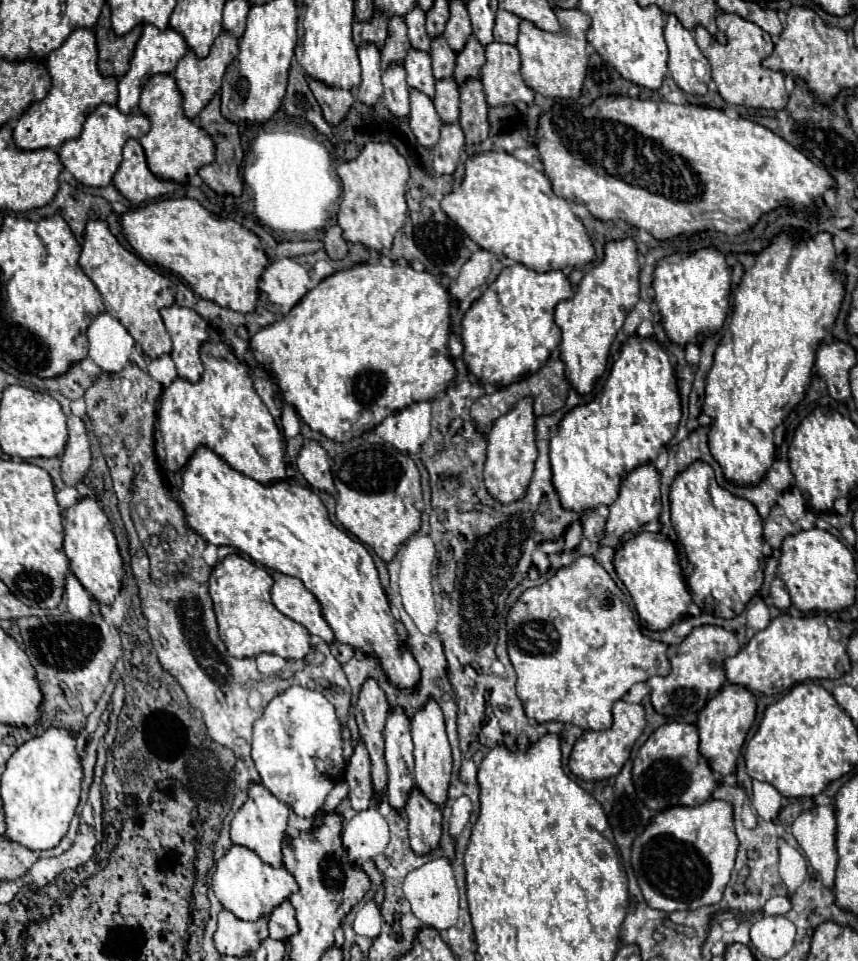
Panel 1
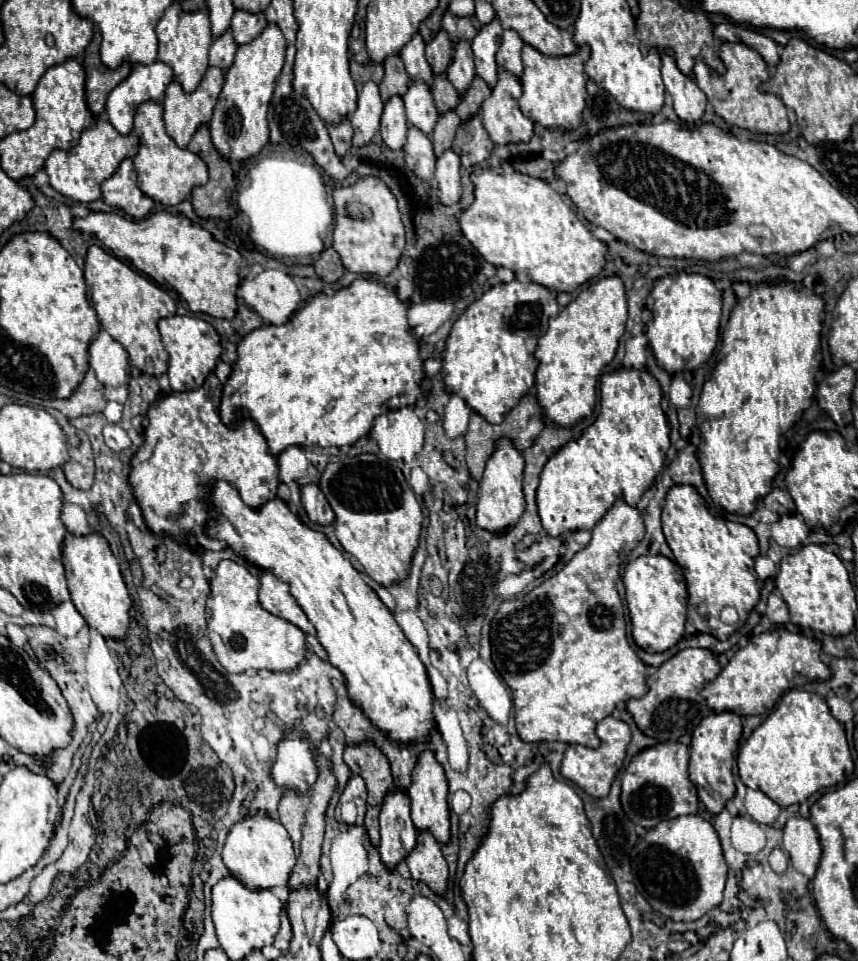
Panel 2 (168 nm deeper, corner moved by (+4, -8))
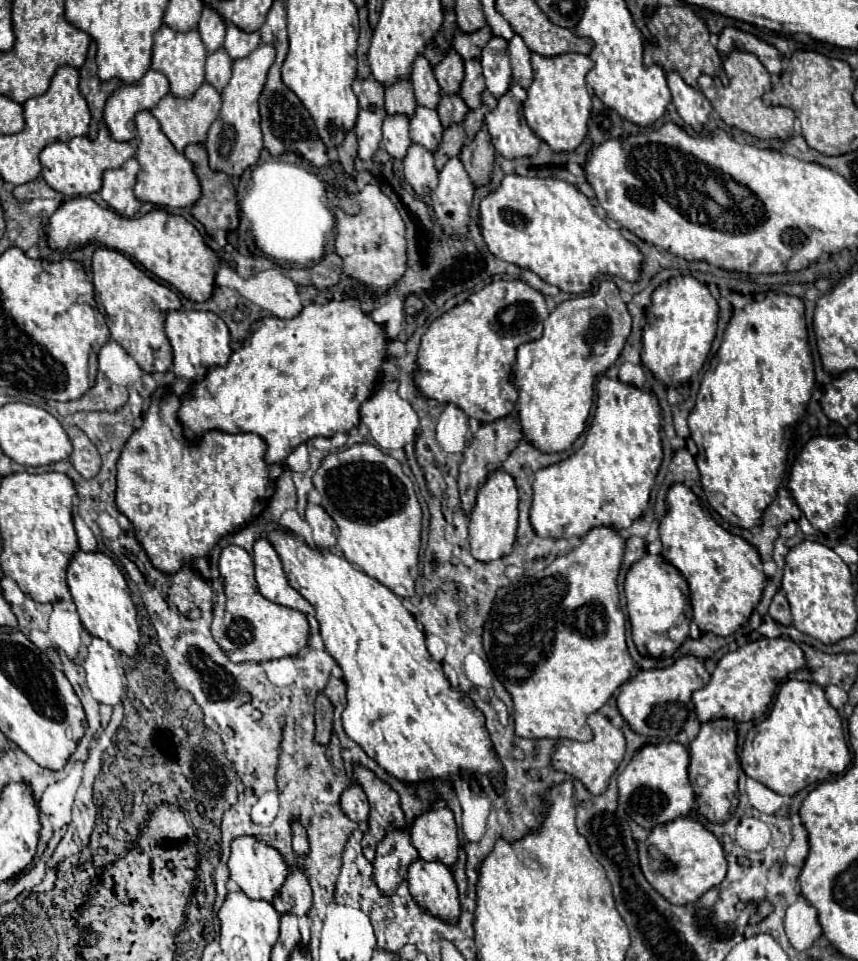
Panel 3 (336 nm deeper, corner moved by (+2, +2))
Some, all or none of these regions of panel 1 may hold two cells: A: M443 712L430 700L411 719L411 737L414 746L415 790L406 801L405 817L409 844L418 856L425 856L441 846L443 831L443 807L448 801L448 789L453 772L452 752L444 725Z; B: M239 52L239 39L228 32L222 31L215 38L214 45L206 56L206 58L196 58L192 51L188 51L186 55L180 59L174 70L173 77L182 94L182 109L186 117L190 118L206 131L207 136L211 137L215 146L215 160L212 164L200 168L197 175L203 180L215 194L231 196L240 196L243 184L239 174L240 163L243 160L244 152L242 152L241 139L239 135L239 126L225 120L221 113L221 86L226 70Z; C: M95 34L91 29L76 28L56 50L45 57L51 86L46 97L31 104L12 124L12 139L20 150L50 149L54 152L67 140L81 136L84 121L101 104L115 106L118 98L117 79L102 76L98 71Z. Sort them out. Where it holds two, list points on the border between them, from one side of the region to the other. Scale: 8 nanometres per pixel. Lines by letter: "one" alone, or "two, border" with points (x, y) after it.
A: two, border (415, 788), (431, 802), (442, 807)
B: two, border (218, 93), (199, 112), (196, 121)
C: one

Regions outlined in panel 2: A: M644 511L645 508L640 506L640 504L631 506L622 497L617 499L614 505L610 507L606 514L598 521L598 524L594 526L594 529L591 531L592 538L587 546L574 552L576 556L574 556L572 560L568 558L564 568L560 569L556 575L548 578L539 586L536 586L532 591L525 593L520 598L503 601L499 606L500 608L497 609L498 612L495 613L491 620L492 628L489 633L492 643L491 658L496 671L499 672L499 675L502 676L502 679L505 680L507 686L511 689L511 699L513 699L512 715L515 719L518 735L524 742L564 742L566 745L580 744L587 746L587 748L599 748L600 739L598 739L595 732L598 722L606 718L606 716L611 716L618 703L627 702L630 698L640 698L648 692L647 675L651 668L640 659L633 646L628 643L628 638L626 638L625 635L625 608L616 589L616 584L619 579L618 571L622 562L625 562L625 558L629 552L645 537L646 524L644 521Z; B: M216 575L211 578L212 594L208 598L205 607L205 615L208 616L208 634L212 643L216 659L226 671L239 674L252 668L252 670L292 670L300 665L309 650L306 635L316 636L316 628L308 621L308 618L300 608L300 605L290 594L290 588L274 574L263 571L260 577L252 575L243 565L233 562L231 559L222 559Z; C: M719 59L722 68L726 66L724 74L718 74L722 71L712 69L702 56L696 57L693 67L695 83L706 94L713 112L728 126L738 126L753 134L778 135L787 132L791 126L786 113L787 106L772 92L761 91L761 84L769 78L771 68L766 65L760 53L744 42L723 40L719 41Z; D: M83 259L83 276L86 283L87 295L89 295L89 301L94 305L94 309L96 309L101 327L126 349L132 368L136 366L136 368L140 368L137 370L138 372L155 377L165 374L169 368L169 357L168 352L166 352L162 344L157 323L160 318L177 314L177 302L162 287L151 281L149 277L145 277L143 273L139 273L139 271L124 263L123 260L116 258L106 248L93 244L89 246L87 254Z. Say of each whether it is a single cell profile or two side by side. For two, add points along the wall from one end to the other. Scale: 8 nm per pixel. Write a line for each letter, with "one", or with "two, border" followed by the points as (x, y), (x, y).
A: one
B: two, border (260, 577), (258, 602), (271, 613), (293, 623), (305, 635)
C: one
D: one

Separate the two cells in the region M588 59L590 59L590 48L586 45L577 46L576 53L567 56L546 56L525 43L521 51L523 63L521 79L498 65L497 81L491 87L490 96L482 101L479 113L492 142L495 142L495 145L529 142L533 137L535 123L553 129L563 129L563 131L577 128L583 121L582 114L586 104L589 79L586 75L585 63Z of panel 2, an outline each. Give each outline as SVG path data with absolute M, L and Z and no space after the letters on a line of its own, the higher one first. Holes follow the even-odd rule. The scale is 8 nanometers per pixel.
M524 44L521 51L523 71L521 74L521 98L518 100L520 110L533 122L571 131L583 121L583 111L587 97L589 81L585 63L590 59L590 48L586 45L577 46L574 54L567 56L546 56L530 44Z
M498 65L497 81L491 87L490 96L482 101L479 113L484 128L488 131L490 139L495 142L495 145L529 142L532 139L535 122L520 110L518 100L521 98L521 94L521 79L516 78Z

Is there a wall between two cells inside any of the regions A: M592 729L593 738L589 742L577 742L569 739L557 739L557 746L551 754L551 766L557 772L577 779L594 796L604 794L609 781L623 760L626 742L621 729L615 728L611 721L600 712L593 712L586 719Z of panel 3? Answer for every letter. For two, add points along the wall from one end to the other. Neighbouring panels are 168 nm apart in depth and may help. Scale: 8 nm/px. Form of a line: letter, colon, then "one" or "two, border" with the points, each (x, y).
A: one

